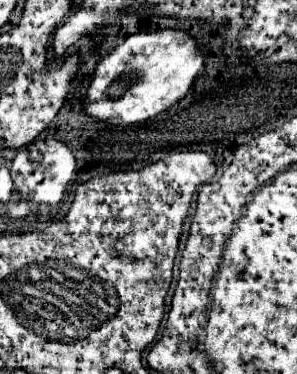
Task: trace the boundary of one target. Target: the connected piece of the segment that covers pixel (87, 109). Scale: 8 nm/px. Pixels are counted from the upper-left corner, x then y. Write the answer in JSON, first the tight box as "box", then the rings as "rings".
{"box":[83,29,205,127],"rings":[[[159,29],[129,35],[99,61],[85,95],[83,113],[93,121],[119,127],[143,123],[185,97],[203,67],[205,51],[183,31]]]}

